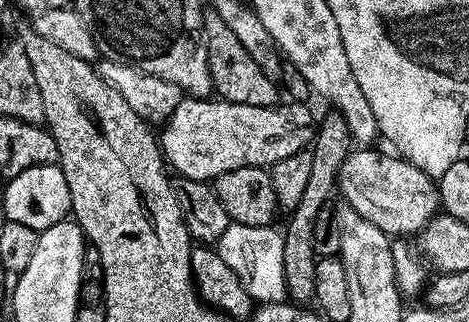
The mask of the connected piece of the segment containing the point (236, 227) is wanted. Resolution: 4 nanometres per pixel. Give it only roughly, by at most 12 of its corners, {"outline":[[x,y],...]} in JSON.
{"outline":[[231,222],[216,243],[255,303],[285,302],[283,231]]}

